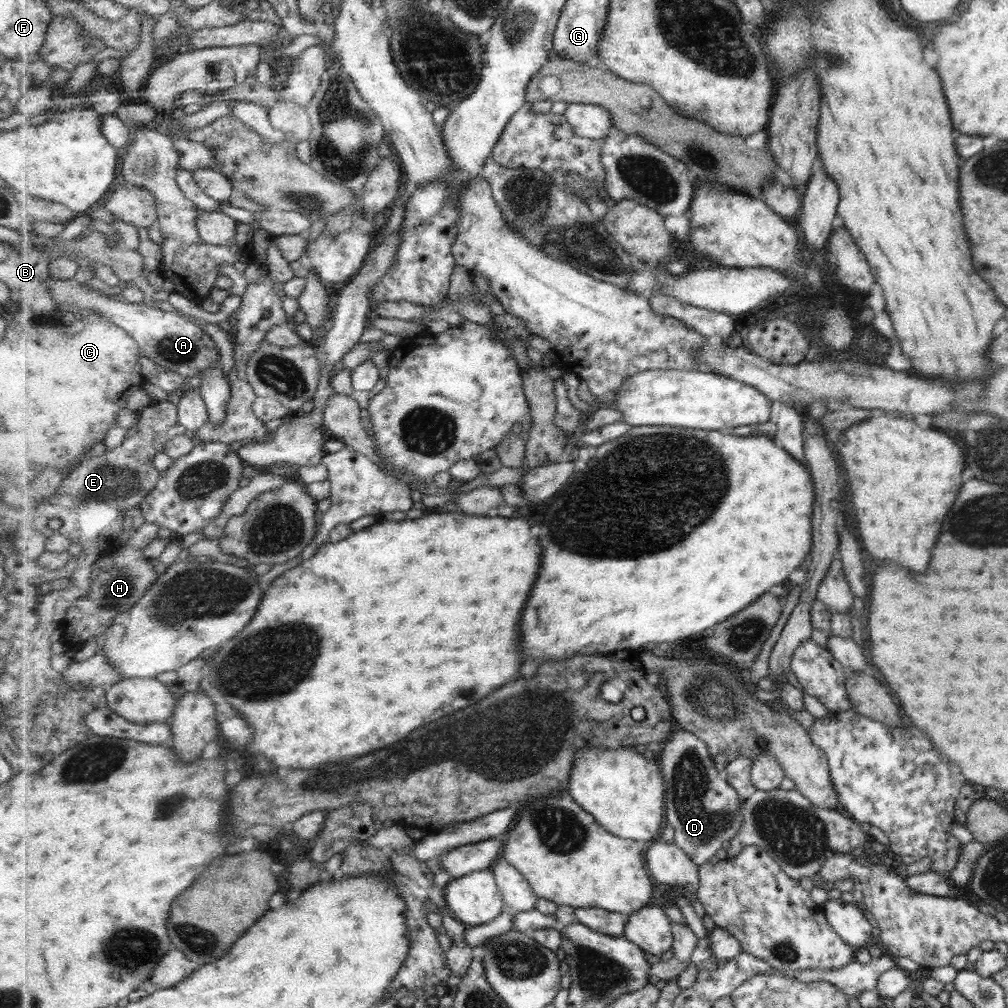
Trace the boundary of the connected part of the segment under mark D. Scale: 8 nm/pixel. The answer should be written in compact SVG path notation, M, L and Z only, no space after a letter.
M677 729L673 733L662 745L657 760L662 765L662 777L666 781L666 823L673 830L673 842L680 846L695 864L708 863L719 852L721 844L731 840L743 826L740 792L733 788L724 773L715 770L715 762L707 743L685 730Z

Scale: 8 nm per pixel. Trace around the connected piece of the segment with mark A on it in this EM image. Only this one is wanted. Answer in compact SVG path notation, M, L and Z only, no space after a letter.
M49 277L46 284L52 292L52 297L60 306L78 306L98 312L113 320L121 328L125 328L131 336L138 341L145 356L152 358L157 364L168 368L168 371L178 372L185 379L191 376L202 378L207 370L214 367L219 360L219 349L213 338L205 333L201 326L194 324L173 311L165 311L158 306L147 306L143 303L133 303L122 300L121 297L112 296L110 293L101 293L91 288L87 283L79 283L75 279L61 280Z

